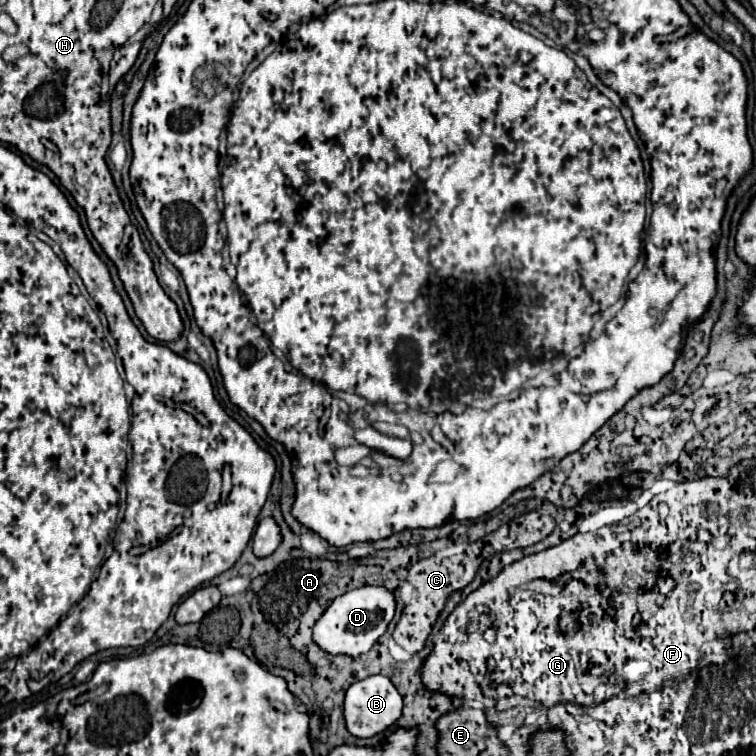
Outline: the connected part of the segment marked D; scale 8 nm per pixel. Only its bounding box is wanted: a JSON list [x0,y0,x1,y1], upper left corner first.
[314,585,396,655]

